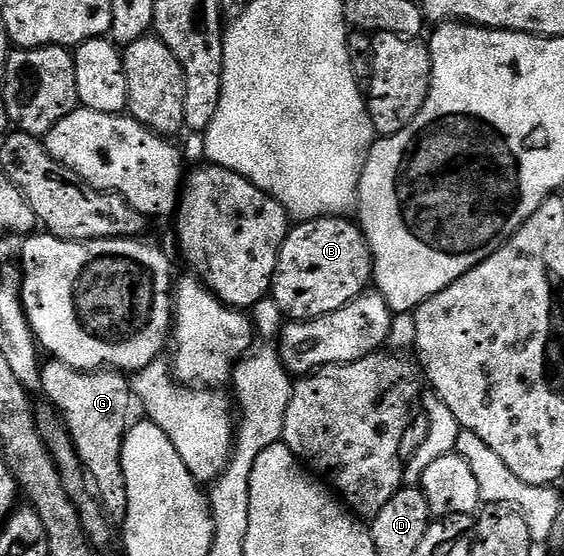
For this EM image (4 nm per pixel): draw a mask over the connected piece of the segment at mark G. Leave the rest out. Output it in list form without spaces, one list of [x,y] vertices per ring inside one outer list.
[[[53,357],[47,358],[41,364],[41,375],[41,394],[44,393],[50,398],[47,399],[49,406],[66,420],[76,453],[86,466],[86,472],[94,480],[94,489],[102,501],[103,509],[111,520],[125,520],[128,485],[124,481],[122,468],[122,442],[131,422],[131,380],[121,371],[81,371],[72,365],[64,365],[64,361]]]

